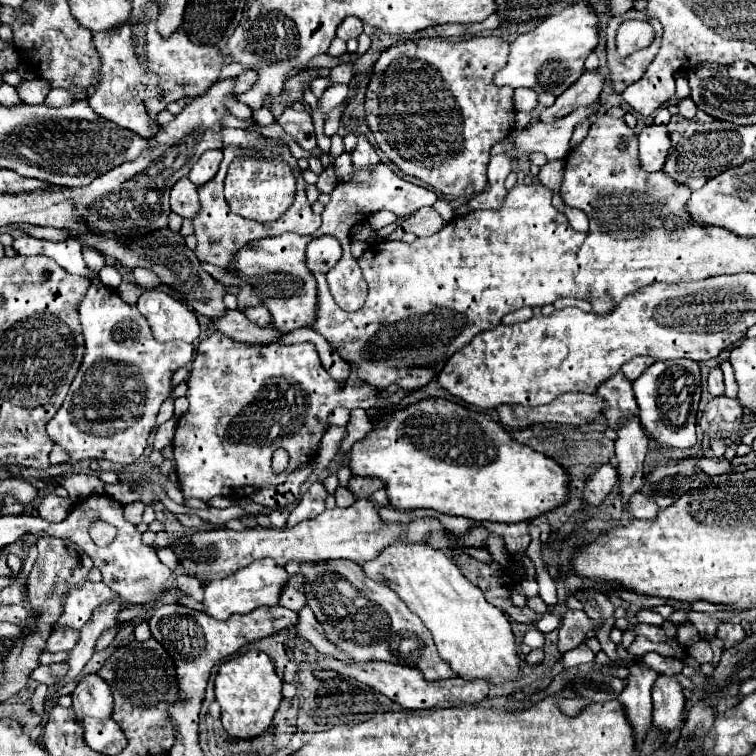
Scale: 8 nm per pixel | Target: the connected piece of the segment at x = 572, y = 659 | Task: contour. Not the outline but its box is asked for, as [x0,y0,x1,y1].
[563,643,595,667]

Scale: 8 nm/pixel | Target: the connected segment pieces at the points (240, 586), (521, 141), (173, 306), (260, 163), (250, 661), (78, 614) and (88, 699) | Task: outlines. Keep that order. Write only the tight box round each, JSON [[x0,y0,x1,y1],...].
[[203,559,289,619],[509,103,599,161],[137,289,201,343],[225,157,295,223],[215,651,283,739],[55,581,117,629],[73,673,127,755]]

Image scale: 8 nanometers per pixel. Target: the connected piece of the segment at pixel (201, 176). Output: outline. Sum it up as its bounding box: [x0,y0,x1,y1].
[189,149,223,185]

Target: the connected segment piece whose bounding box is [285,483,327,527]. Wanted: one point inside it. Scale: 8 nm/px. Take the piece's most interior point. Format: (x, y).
(313, 503)

